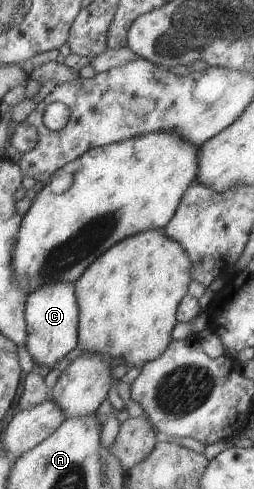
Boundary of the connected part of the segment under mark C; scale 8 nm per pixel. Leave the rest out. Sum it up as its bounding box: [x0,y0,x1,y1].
[25,283,78,370]

